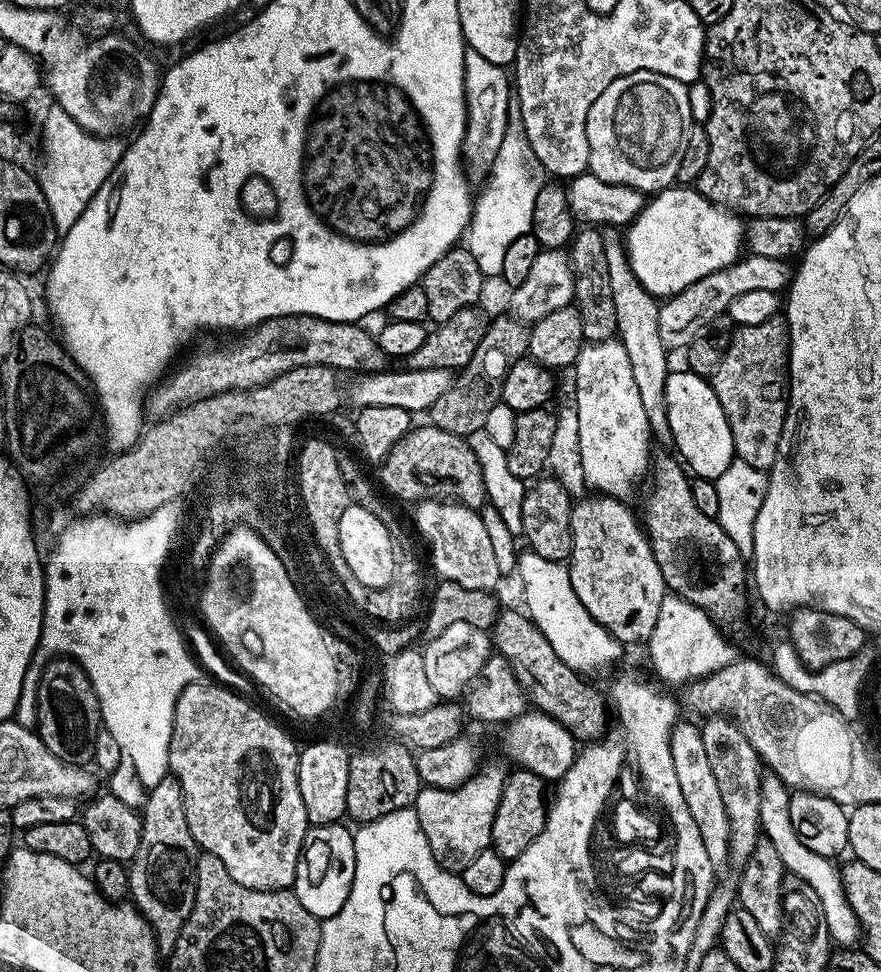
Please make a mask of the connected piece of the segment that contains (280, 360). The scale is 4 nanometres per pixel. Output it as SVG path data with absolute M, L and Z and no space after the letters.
M279 316L263 320L233 344L204 340L184 361L181 359L163 379L152 385L146 396L147 415L163 418L185 404L219 392L233 392L236 388L257 388L275 376L307 364L325 364L337 370L360 368L356 370L364 374L385 371L390 364L389 356L376 344L375 335L360 327L364 326L356 322L330 322L317 316Z

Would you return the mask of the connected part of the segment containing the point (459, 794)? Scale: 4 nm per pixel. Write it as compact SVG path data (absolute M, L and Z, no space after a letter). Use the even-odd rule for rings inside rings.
M483 768L456 788L421 787L416 799L414 814L426 842L430 842L433 858L444 872L458 874L491 845L494 814L502 798L506 772L500 768Z

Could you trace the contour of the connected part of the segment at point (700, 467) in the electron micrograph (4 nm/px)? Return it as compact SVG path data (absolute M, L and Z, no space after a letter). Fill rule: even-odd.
M669 371L666 382L666 414L672 431L671 443L676 444L679 459L693 477L716 481L736 454L730 422L726 422L722 402L718 402L718 394L714 394L711 383L694 371L683 371Z

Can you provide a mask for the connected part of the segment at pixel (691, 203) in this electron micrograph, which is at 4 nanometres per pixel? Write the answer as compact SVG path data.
M673 186L655 193L627 228L628 265L632 267L632 273L636 275L640 285L657 298L676 296L702 277L736 263L741 259L746 244L745 221L737 213L710 202L692 186Z

